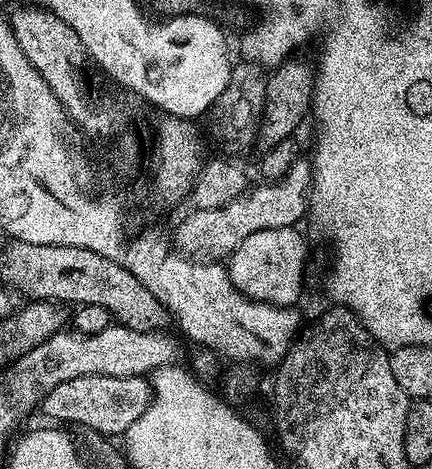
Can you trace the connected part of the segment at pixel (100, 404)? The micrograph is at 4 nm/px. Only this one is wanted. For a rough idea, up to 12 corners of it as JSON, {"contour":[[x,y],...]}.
{"contour":[[86,376],[42,398],[57,423],[122,436],[152,403],[147,377]]}

